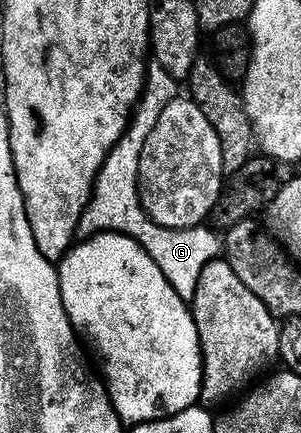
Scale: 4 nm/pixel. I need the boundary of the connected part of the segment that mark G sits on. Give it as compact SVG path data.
M148 63L147 75L143 86L143 97L139 99L133 115L127 125L127 132L111 147L99 177L95 179L95 187L79 219L78 235L83 238L97 236L101 232L115 232L119 236L133 238L157 262L161 274L177 290L177 294L188 302L194 301L197 282L201 278L201 270L209 266L209 262L220 259L221 236L218 231L207 226L189 229L163 229L155 225L147 216L139 200L138 164L145 147L145 140L153 126L161 118L165 108L181 96L180 81L169 74L160 64Z

